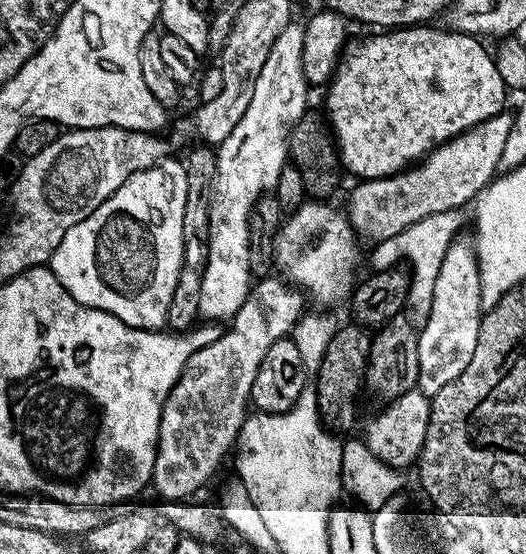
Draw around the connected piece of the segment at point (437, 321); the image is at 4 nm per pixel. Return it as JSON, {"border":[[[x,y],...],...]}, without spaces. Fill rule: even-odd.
{"border":[[[456,235],[446,249],[434,284],[430,312],[426,315],[426,324],[420,327],[417,388],[430,398],[435,397],[457,376],[461,376],[466,365],[473,360],[474,349],[477,348],[477,335],[483,315],[483,285],[474,239],[465,235]]]}

